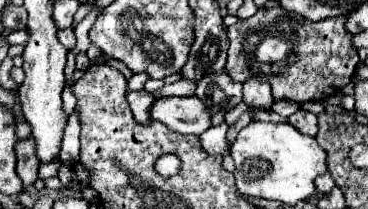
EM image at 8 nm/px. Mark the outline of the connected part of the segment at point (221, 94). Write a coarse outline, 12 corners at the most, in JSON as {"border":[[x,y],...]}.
{"border":[[226,69],[198,81],[200,97],[212,113],[226,113],[242,101],[242,83]]}

